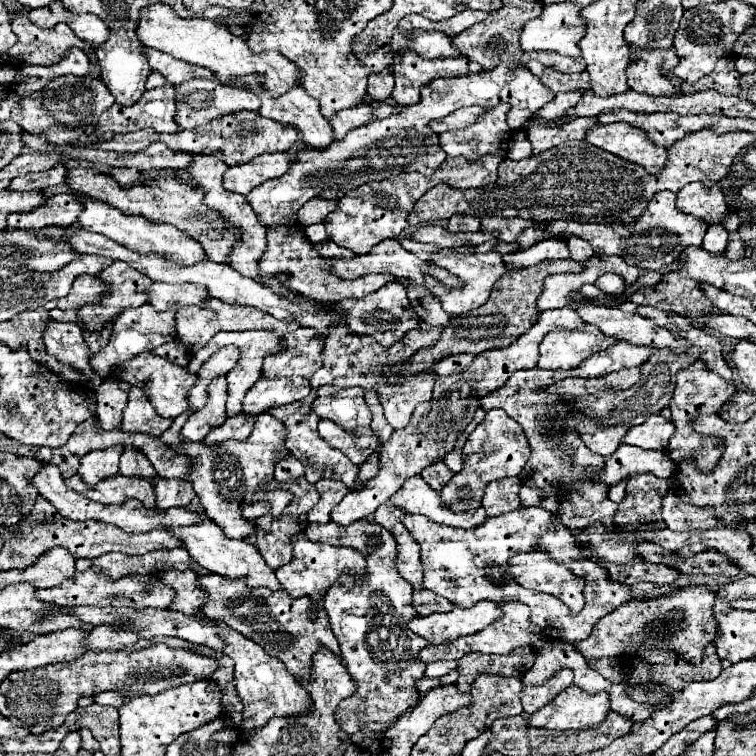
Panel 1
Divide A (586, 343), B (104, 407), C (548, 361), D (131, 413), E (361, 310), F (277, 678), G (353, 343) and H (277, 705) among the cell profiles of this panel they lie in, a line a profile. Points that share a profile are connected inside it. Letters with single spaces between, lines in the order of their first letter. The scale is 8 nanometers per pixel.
A C
B
D
E
F H
G

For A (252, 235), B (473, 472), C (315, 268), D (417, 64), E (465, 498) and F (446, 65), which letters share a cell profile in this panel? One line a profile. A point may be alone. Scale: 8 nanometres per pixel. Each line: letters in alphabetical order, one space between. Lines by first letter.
A
B E
C
D F

